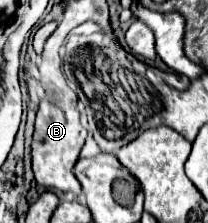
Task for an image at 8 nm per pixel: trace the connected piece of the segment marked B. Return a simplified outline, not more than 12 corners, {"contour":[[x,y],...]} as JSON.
{"contour":[[41,99],[31,143],[37,185],[81,195],[87,139],[75,107]]}

